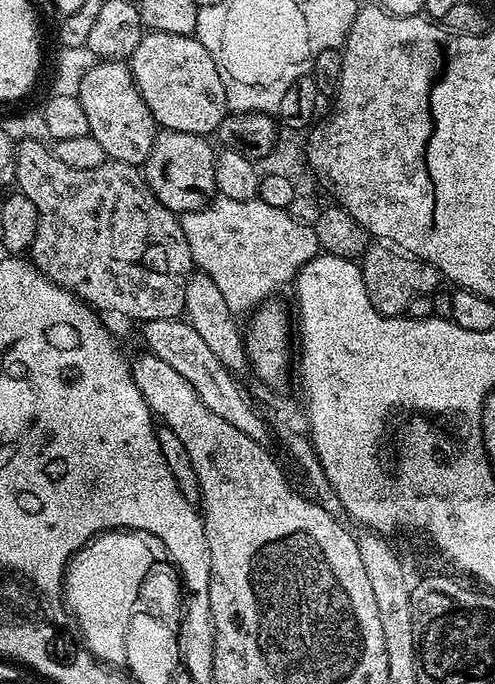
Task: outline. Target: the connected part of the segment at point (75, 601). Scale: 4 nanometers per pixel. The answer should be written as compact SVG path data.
M109 536L93 543L73 559L72 568L64 574L64 605L74 616L87 645L97 661L116 666L122 648L122 626L132 602L133 592L148 566L144 543L133 536Z

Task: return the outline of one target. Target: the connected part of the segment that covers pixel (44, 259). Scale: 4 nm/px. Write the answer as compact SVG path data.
M40 138L25 139L16 145L16 183L18 191L30 198L38 209L38 234L34 234L34 242L30 249L30 259L33 266L46 278L50 278L58 286L62 286L67 292L72 292L79 300L83 300L89 308L97 313L117 312L120 316L129 316L132 320L143 322L157 320L158 318L177 318L185 311L187 282L194 273L190 246L186 246L186 234L182 234L177 213L172 212L150 190L150 186L144 180L141 169L135 164L118 162L105 159L102 166L94 166L94 170L74 170L74 166L66 166L55 156L51 147Z

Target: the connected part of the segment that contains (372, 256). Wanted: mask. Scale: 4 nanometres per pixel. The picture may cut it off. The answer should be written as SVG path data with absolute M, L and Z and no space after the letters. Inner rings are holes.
M373 239L369 243L368 249L364 251L362 263L360 264L360 276L364 280L366 286L366 294L370 298L370 302L374 306L374 310L378 310L384 316L402 316L408 311L408 303L416 296L435 293L435 288L442 284L440 271L432 264L425 264L416 256L403 252L398 245L389 240Z

